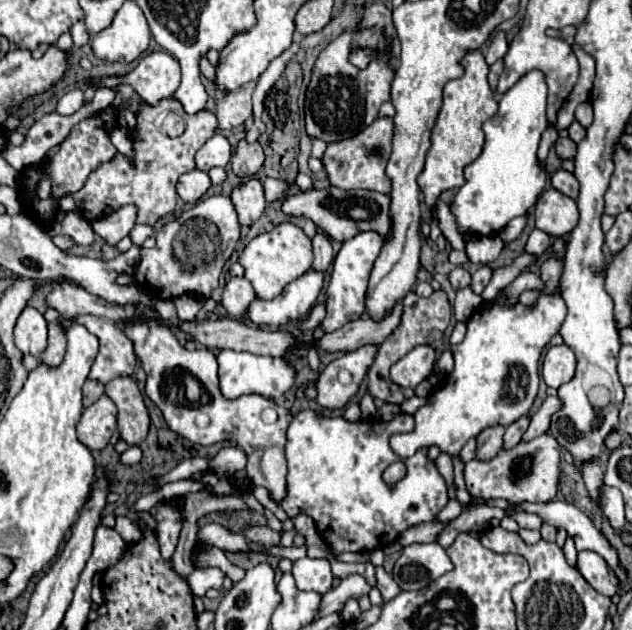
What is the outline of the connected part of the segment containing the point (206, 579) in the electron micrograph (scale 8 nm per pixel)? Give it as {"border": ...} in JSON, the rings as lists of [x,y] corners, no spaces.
{"border":[[[198,571],[198,579],[190,579],[190,587],[196,597],[202,597],[208,589],[222,589],[222,571]]]}

